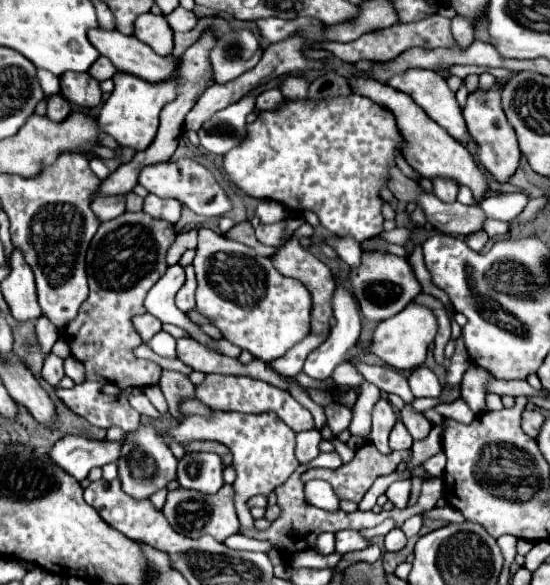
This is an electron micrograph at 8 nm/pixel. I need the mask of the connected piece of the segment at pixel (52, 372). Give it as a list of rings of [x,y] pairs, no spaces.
[[[52,353],[46,355],[44,367],[42,367],[42,379],[50,385],[58,385],[62,377],[64,377],[64,361]]]

